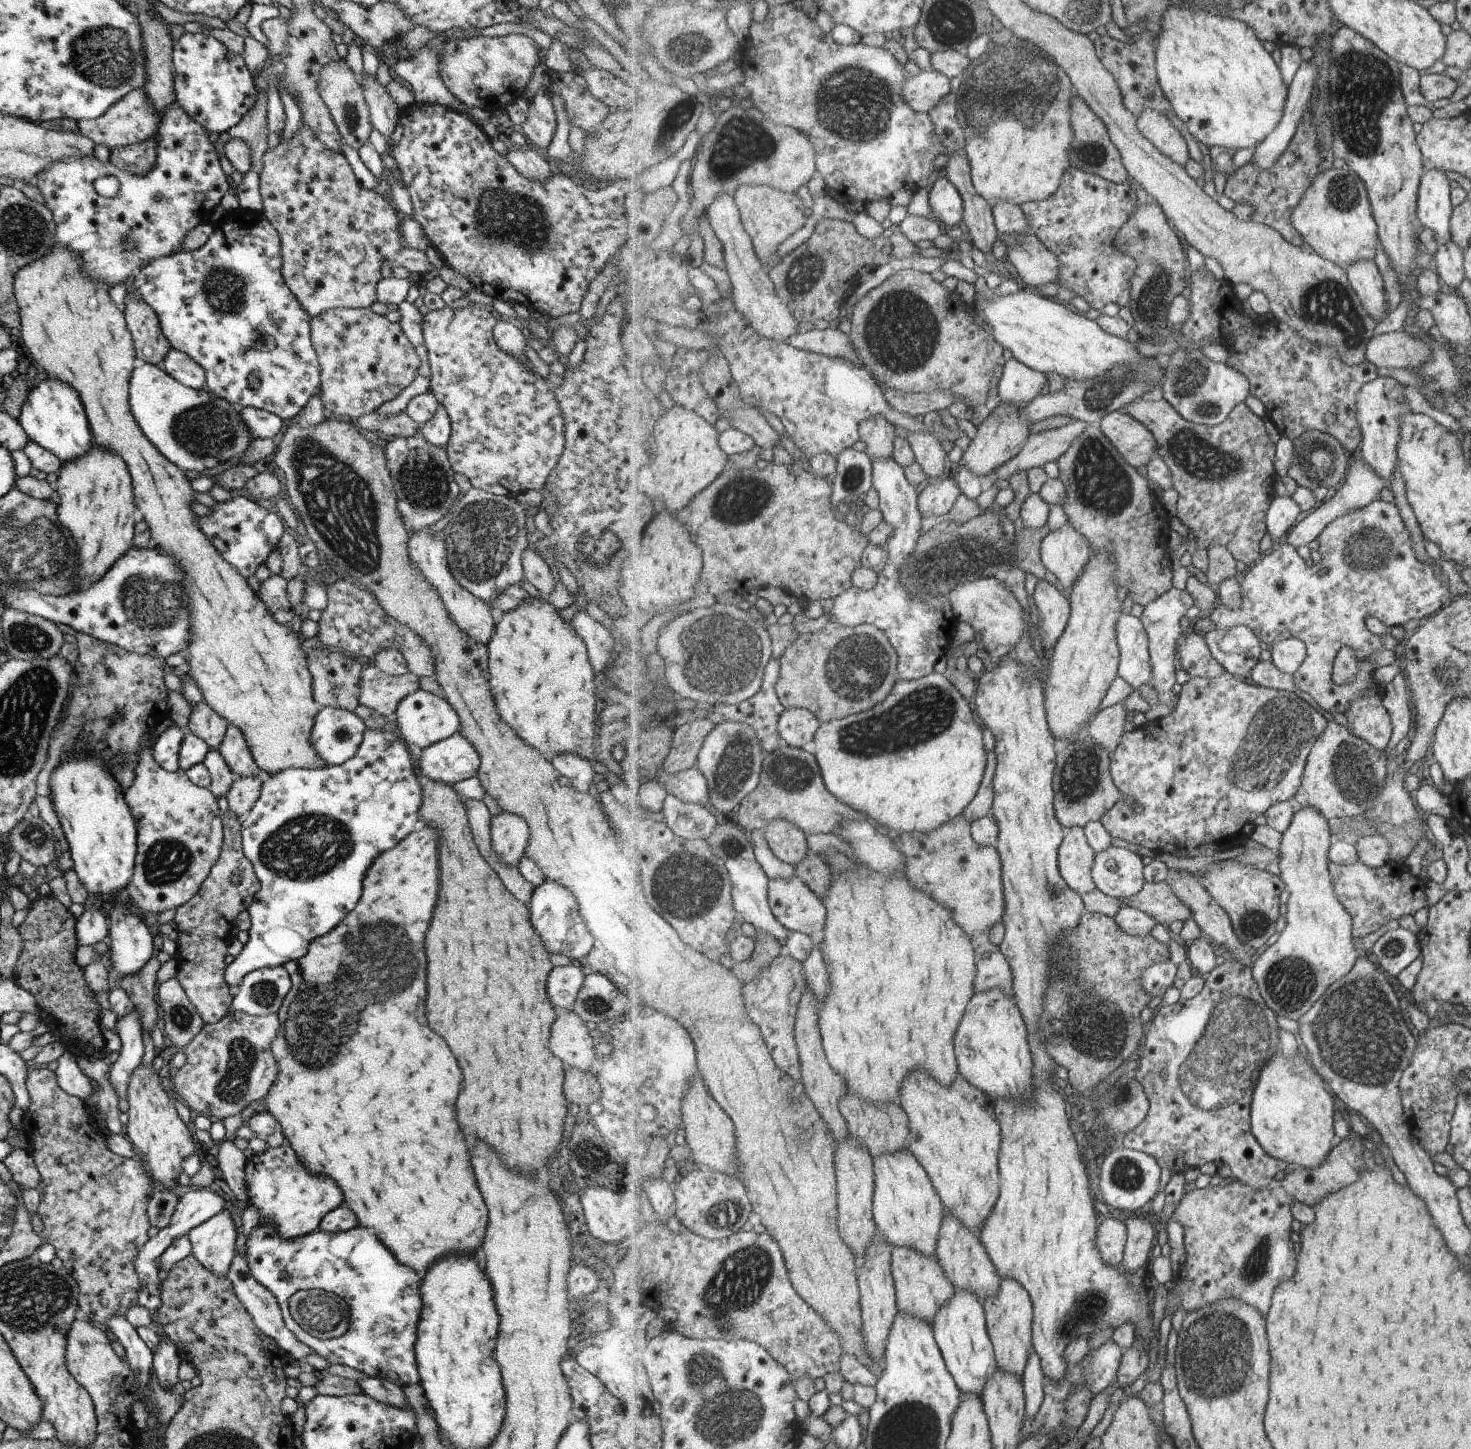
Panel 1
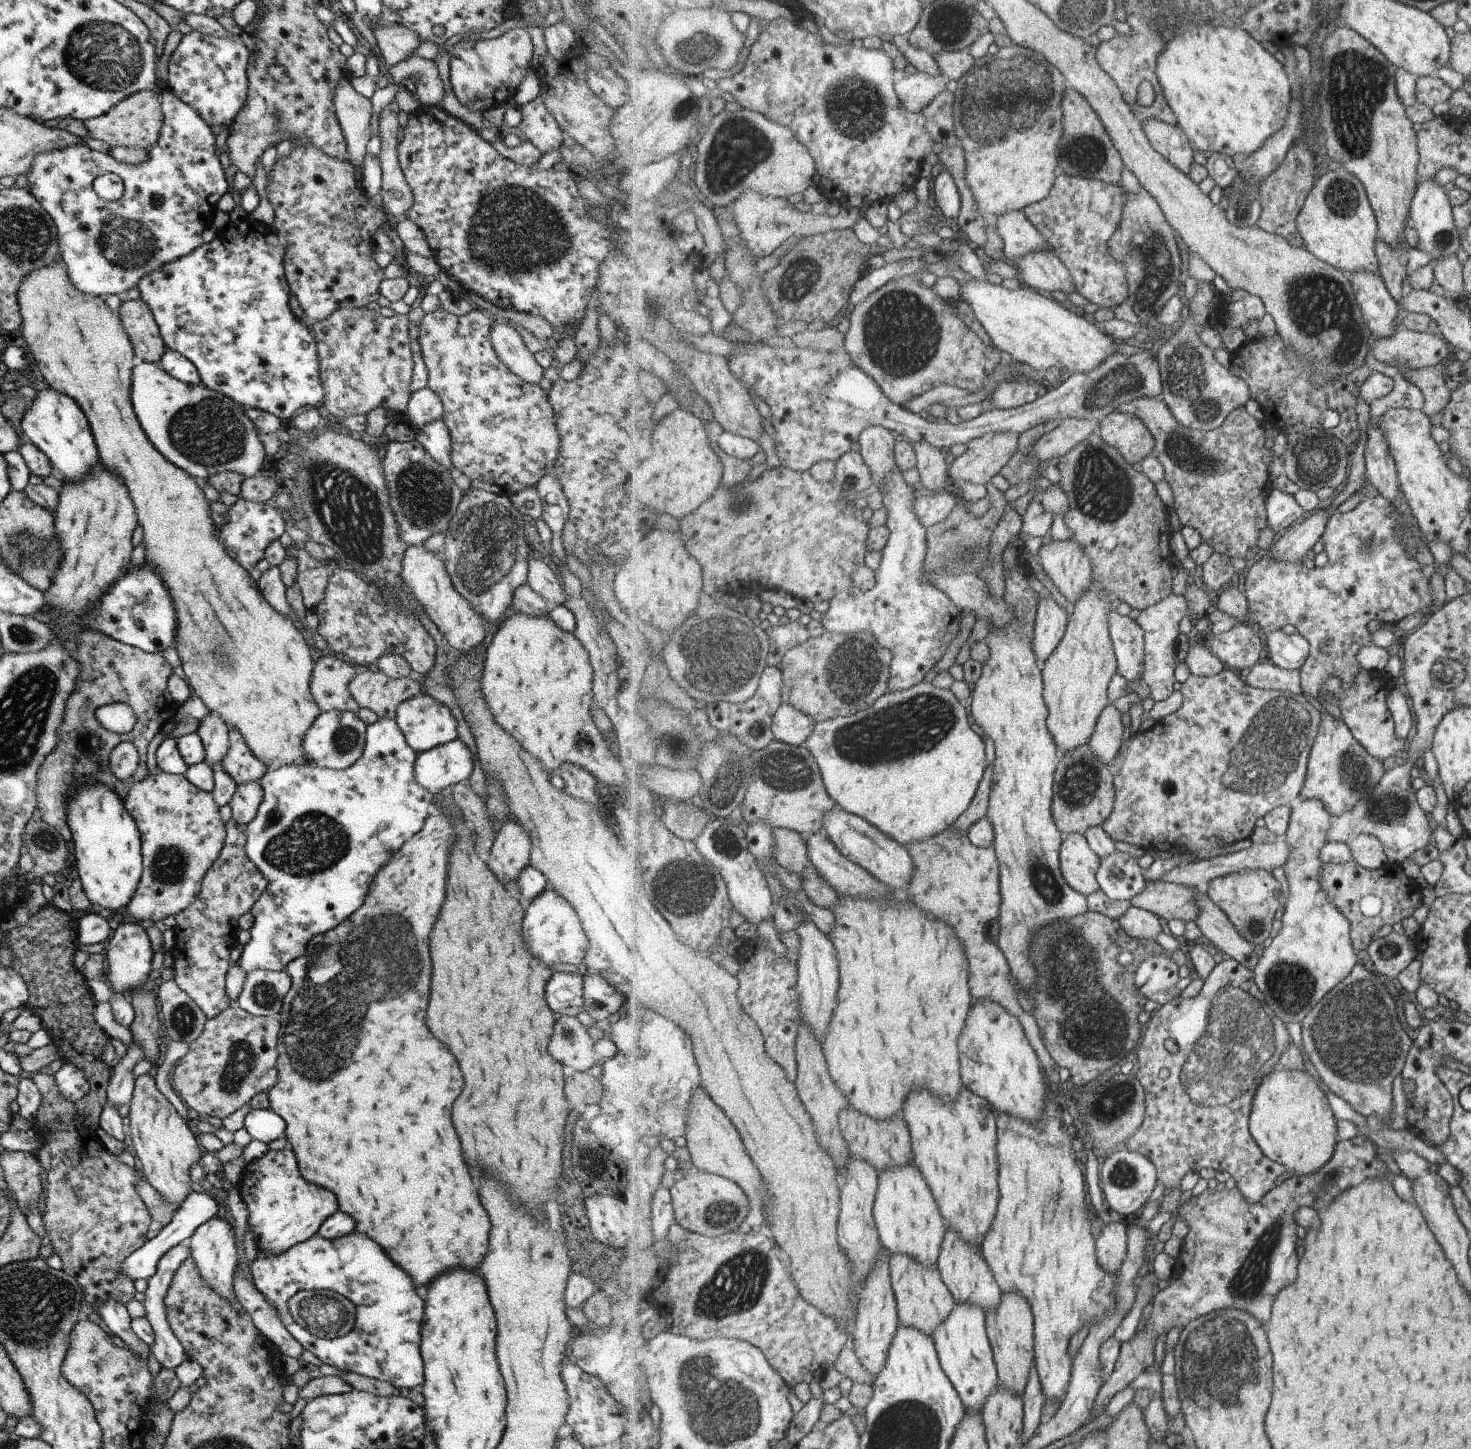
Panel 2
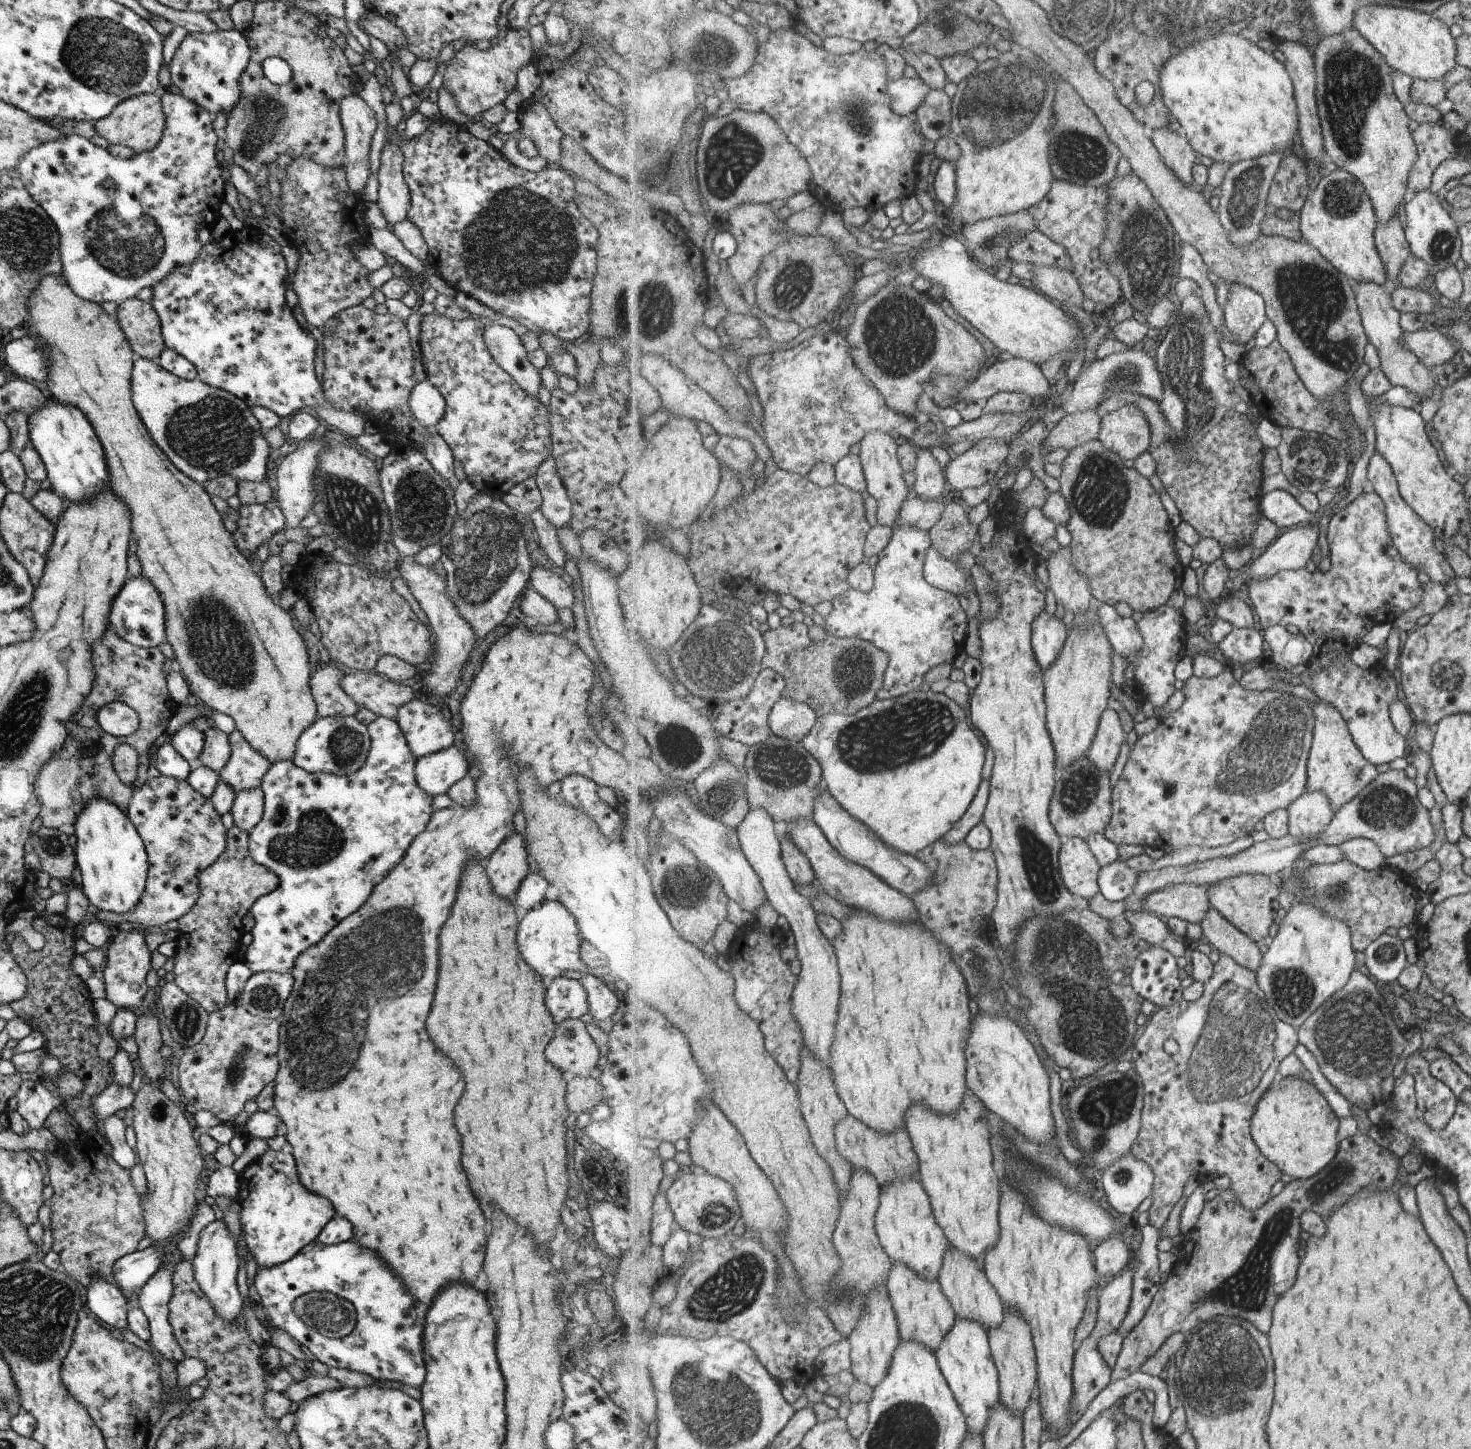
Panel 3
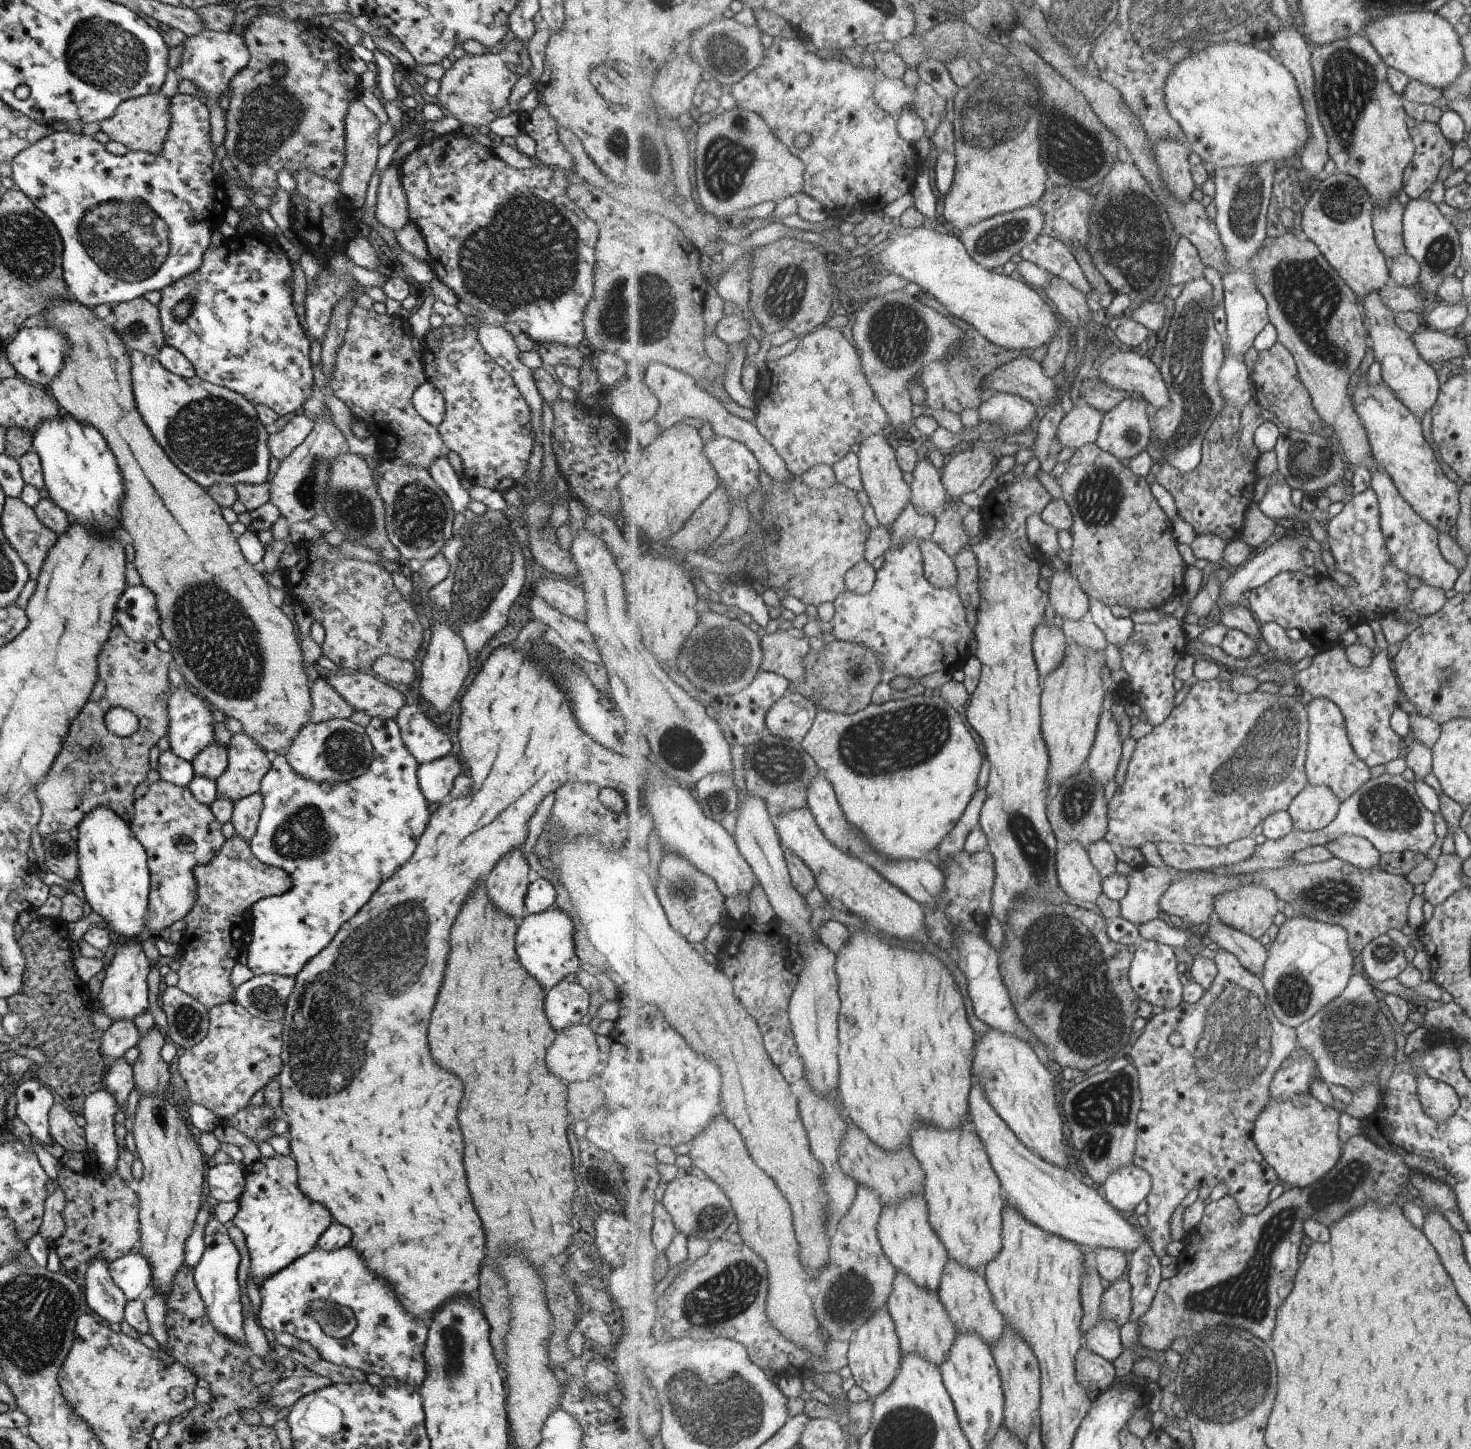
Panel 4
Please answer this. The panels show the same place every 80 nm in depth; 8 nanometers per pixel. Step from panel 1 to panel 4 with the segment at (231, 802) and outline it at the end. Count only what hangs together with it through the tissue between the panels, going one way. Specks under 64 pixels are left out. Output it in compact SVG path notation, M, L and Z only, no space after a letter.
M259 792L244 796L232 804L230 822L234 828L235 836L248 842L255 834L261 809L262 796Z

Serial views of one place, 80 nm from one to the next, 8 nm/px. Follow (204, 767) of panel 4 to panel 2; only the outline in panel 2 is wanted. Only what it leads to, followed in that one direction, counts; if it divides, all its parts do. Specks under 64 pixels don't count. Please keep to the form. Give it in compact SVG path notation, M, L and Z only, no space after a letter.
M207 713L194 723L192 729L201 739L204 748L204 760L209 766L215 763L220 764L228 747L228 728L217 713Z

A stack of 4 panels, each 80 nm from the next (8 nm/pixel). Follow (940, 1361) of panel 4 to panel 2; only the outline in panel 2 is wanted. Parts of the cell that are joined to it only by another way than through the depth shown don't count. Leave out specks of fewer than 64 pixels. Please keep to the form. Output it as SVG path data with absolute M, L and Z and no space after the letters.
M899 1253L891 1256L890 1266L900 1324L917 1327L933 1337L937 1328L952 1312L957 1302L952 1290L946 1285L938 1265L925 1266L921 1264L921 1261L911 1258L908 1254Z

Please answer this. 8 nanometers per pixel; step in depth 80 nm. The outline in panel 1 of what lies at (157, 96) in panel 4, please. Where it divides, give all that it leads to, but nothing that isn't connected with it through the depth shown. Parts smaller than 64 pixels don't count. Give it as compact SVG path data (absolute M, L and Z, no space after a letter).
M139 88L118 98L101 116L76 121L76 125L79 134L92 140L94 144L105 145L110 150L132 145L133 142L141 142L144 138L151 138L157 133L160 118L154 109L146 104L144 92Z

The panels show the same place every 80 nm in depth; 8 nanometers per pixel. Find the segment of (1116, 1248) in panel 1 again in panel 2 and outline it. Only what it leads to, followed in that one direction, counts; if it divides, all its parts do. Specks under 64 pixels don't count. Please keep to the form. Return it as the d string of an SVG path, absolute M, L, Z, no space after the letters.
M1106 1220L1097 1239L1098 1261L1103 1270L1119 1273L1128 1251L1128 1221Z

